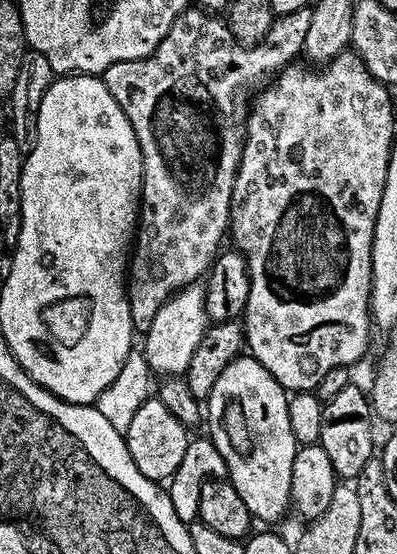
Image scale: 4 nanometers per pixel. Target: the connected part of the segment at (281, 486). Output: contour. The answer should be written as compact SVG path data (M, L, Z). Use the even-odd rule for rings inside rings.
M240 354L225 370L217 382L213 382L213 390L205 401L205 428L209 431L209 439L221 454L227 467L226 479L241 494L245 506L249 506L252 517L259 520L279 520L283 511L288 511L291 503L291 479L293 478L293 462L297 445L293 426L289 426L288 393L279 385L277 378L261 366L250 354Z

